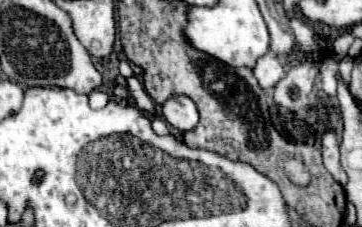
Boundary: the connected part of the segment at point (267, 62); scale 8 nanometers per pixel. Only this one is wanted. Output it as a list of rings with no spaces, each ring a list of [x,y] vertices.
[[[263,56],[257,60],[253,74],[263,90],[275,88],[275,84],[285,76],[285,68],[277,56]]]

